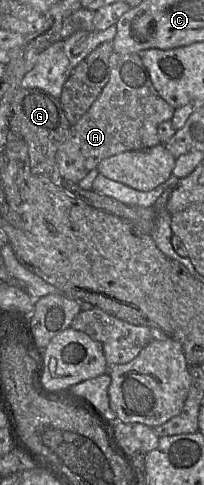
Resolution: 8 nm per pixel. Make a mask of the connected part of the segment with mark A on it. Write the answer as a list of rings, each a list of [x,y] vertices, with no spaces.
[[[113,52],[109,57],[110,77],[98,98],[86,113],[71,125],[70,133],[56,155],[57,171],[64,180],[78,183],[98,164],[110,156],[133,150],[145,150],[161,144],[158,135],[160,123],[172,120],[175,108],[168,104],[152,84],[149,72],[138,53]]]

